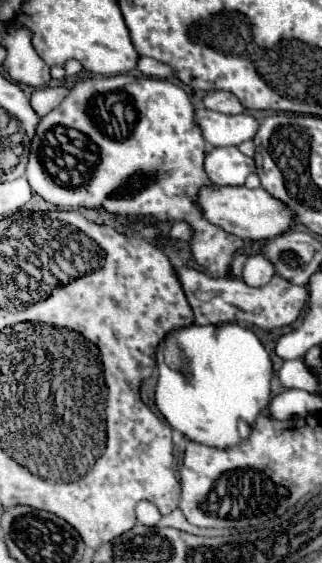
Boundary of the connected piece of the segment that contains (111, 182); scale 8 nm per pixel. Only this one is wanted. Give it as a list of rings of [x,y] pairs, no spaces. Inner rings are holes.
[[[107,76],[89,78],[71,88],[67,98],[41,118],[37,134],[31,142],[31,154],[27,162],[27,182],[35,194],[57,206],[75,208],[105,208],[111,214],[125,216],[151,216],[155,222],[185,220],[195,230],[191,240],[193,258],[205,264],[213,276],[229,274],[233,254],[243,246],[243,240],[227,234],[225,230],[205,222],[199,208],[193,204],[197,190],[211,184],[203,170],[205,140],[201,130],[193,124],[193,104],[183,88],[171,80],[137,78],[137,76]],[[53,174],[67,174],[63,182],[57,182]]]

